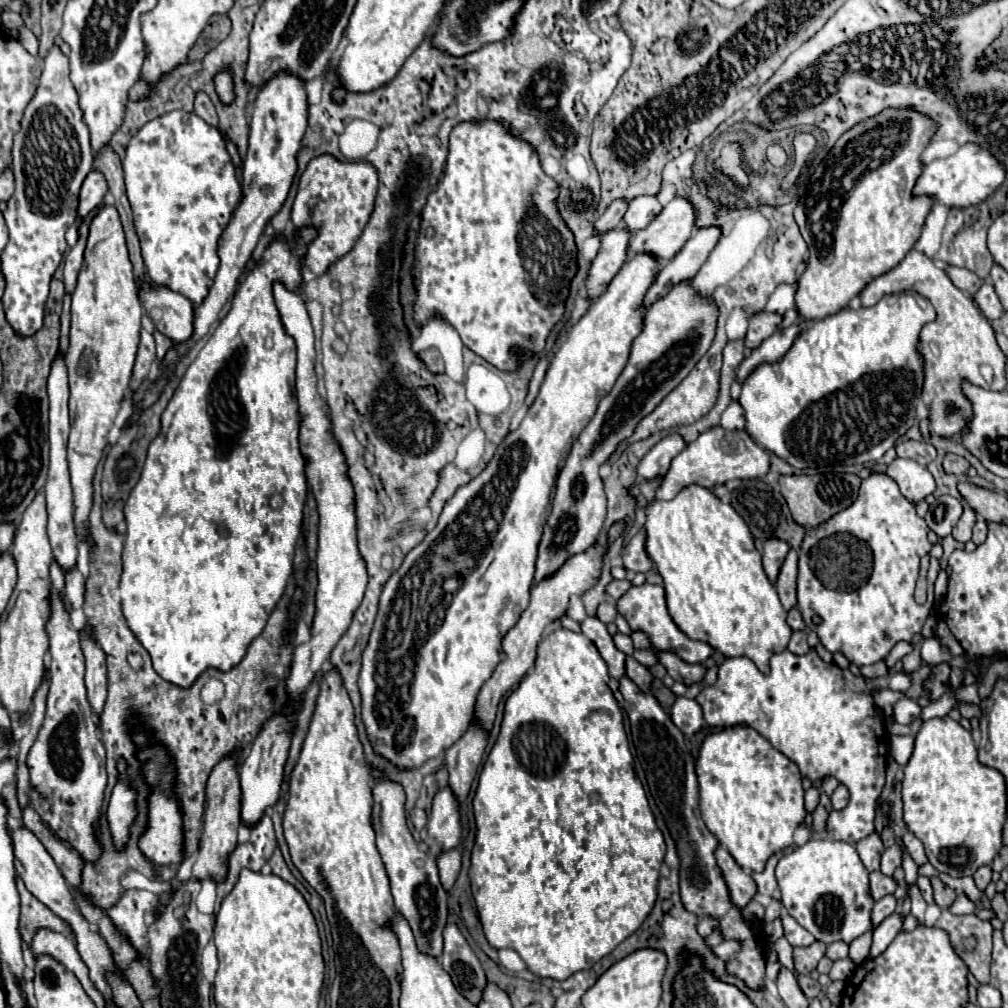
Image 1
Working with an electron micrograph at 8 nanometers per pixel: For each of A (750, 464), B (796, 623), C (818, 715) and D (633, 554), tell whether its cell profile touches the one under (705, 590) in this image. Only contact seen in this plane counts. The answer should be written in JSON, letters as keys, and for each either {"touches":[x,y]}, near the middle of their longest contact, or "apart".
{"A":{"touches":[678,491]},"B":{"touches":[787,622]},"C":{"touches":[755,664]},"D":{"touches":[646,549]}}

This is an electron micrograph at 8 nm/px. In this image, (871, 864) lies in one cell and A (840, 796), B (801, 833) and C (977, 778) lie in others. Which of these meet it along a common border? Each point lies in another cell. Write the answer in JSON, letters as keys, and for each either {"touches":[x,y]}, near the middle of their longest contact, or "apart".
{"A":"apart","B":"apart","C":"apart"}

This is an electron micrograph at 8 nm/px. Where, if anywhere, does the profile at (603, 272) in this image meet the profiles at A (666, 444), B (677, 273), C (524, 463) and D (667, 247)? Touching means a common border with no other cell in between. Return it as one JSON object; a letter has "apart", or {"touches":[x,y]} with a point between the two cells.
{"A":"apart","B":"apart","C":{"touches":[613,278]},"D":{"touches":[629,243]}}

